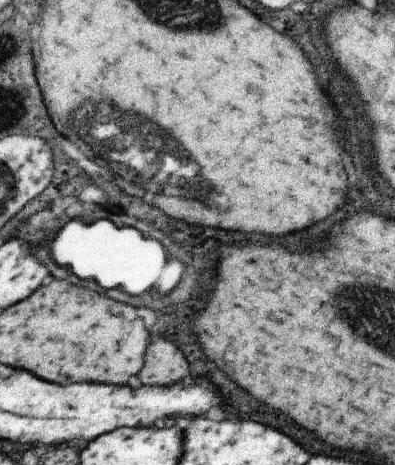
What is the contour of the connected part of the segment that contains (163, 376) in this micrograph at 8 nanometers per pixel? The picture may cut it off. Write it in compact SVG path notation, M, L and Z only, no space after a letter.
M159 340L147 346L145 350L145 364L139 370L137 378L141 384L155 384L155 386L169 386L179 382L189 374L189 366L181 354L181 350L169 342Z

